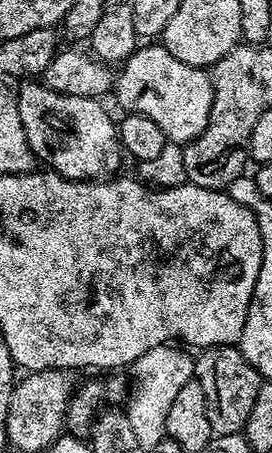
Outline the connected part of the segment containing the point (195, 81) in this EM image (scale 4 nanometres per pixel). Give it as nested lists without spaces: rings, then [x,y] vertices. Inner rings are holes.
[[[161,44],[143,46],[135,49],[122,65],[123,81],[117,84],[123,89],[117,94],[120,104],[153,119],[170,143],[182,146],[196,140],[205,126],[209,126],[209,114],[213,110],[215,85],[211,82],[211,72],[181,62]],[[132,88],[135,89],[134,102]]]

